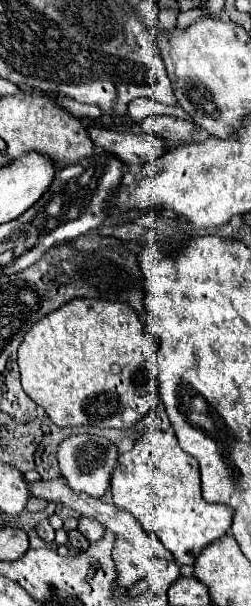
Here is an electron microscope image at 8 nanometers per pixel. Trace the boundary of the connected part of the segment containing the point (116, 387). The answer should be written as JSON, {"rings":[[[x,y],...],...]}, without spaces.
{"rings":[[[72,299],[66,307],[52,311],[52,315],[46,315],[44,319],[40,319],[24,337],[20,349],[18,349],[18,365],[20,365],[20,375],[22,375],[22,387],[28,393],[28,397],[44,407],[46,415],[58,425],[58,427],[80,427],[80,425],[90,425],[90,427],[110,427],[110,429],[128,429],[134,423],[138,423],[142,419],[142,415],[148,413],[150,409],[150,401],[154,401],[156,397],[156,385],[154,385],[154,377],[158,375],[158,337],[147,332],[146,322],[142,323],[136,310],[128,307],[126,303],[114,303],[114,301],[104,301],[104,299]]]}

